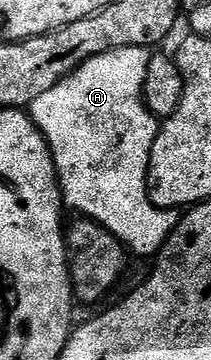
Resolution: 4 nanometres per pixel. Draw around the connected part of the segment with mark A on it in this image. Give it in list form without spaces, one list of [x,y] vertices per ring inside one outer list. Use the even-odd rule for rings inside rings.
[[[124,47],[123,49],[111,49],[107,53],[99,53],[99,57],[91,57],[91,61],[87,61],[82,67],[75,69],[75,73],[71,73],[63,81],[59,81],[59,85],[55,85],[55,89],[47,89],[47,93],[35,97],[35,101],[27,108],[27,111],[32,118],[33,124],[43,133],[43,137],[53,154],[55,169],[57,170],[57,181],[61,184],[64,206],[66,208],[74,207],[78,211],[76,213],[78,216],[93,219],[99,225],[106,227],[119,242],[125,245],[126,252],[133,254],[134,251],[137,255],[156,256],[167,238],[167,226],[165,227],[167,211],[166,208],[157,207],[149,200],[149,158],[159,130],[157,116],[149,110],[145,98],[141,96],[143,81],[147,77],[150,54],[151,51],[148,47]]]

